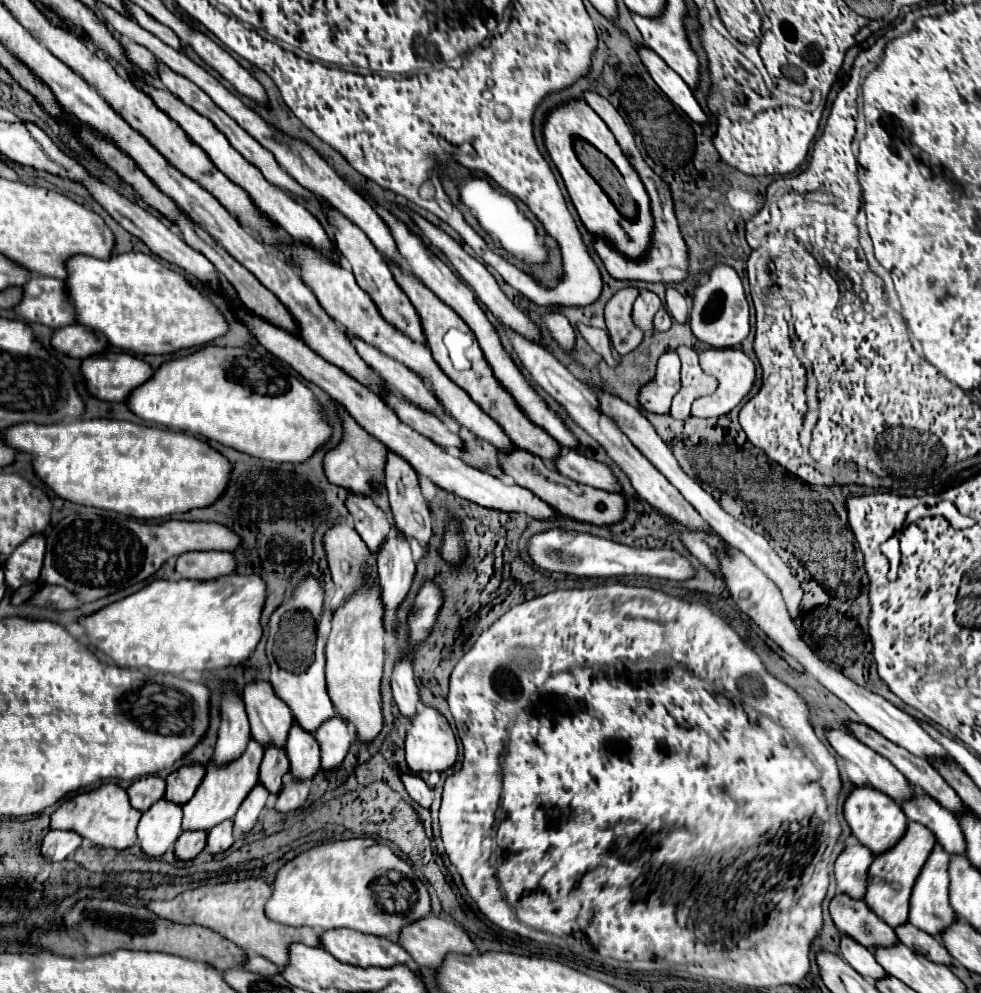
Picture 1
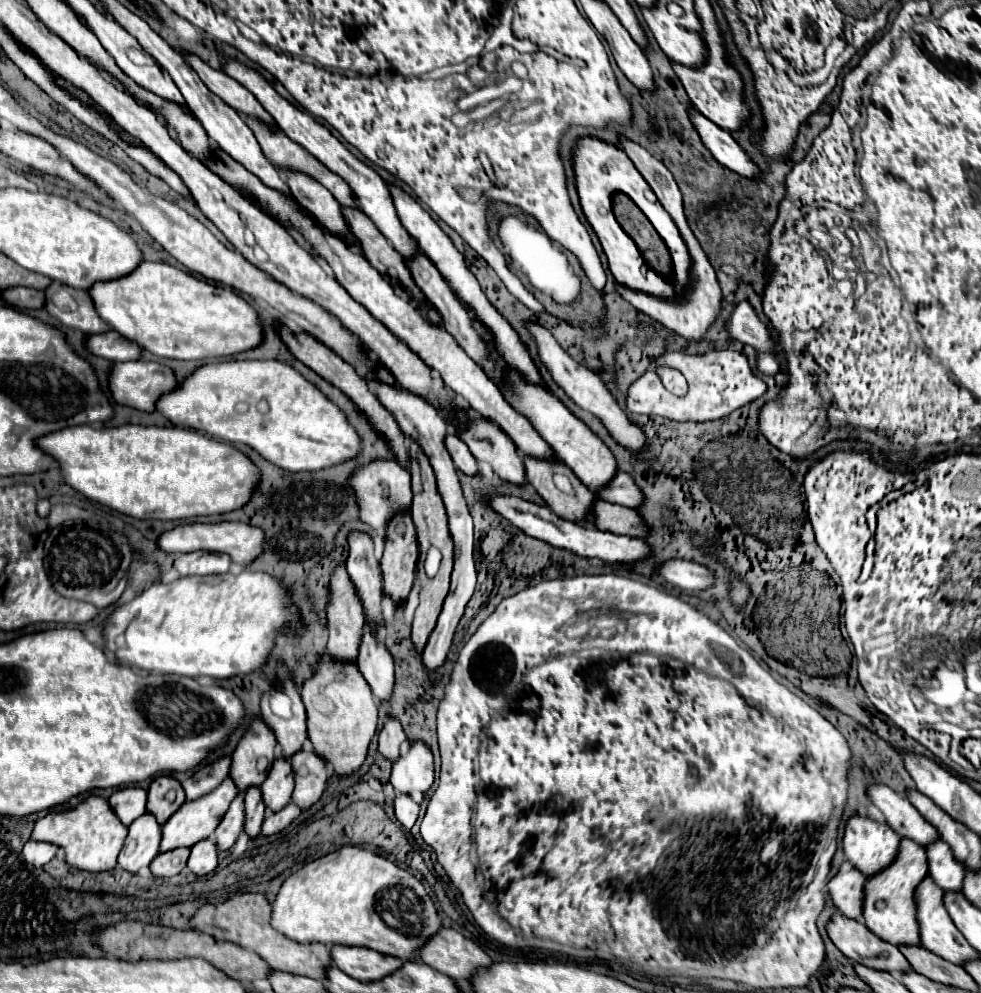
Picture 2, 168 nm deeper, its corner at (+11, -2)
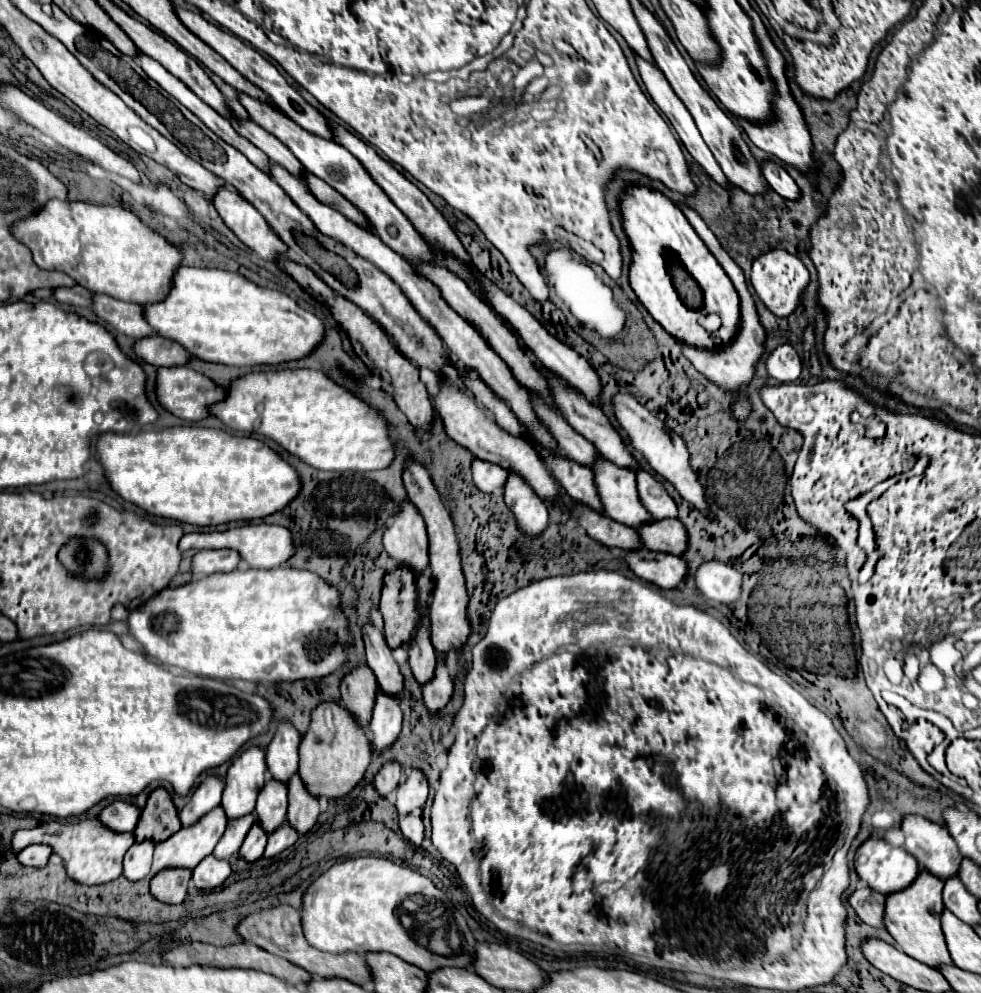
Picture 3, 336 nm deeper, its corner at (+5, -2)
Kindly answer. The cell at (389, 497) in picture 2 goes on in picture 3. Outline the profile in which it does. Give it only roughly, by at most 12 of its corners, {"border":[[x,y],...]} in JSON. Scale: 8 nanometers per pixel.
{"border":[[410,500],[384,548],[414,572],[428,568],[428,532]]}

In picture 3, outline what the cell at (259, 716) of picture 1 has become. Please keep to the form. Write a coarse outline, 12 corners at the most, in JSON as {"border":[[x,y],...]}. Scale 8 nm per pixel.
{"border":[[264,748],[228,768],[222,808],[246,816],[268,776]]}

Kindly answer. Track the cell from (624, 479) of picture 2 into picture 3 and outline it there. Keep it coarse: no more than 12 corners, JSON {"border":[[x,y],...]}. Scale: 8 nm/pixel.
{"border":[[638,470],[640,502],[652,518],[676,518],[676,502],[652,474]]}

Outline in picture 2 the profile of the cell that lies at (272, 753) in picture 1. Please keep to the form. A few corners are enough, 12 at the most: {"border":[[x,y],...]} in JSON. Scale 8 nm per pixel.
{"border":[[250,788],[244,832],[248,838],[260,834],[266,810],[260,790]]}

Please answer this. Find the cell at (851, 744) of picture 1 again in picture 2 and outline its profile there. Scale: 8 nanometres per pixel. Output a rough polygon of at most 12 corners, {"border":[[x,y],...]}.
{"border":[[884,786],[870,798],[898,836],[924,848],[940,838],[922,814]]}

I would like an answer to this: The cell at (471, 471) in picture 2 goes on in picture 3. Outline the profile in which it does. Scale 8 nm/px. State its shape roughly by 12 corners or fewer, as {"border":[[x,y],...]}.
{"border":[[472,460],[472,478],[478,490],[502,486],[508,472],[492,462]]}

